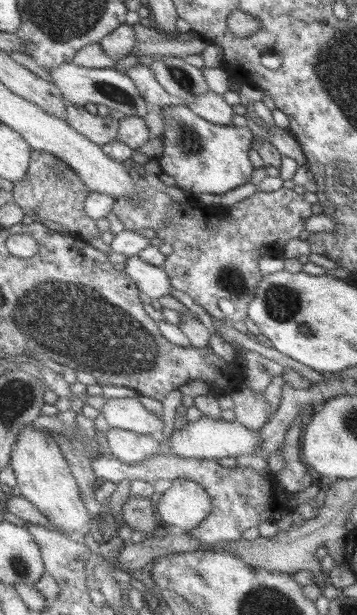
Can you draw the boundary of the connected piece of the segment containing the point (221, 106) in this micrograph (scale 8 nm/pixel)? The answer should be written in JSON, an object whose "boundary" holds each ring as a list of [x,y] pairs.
{"boundary":[[[211,91],[208,95],[189,101],[186,105],[211,123],[233,126],[232,121],[236,117],[236,111],[234,111],[233,105],[230,105],[224,96],[219,93]]]}

